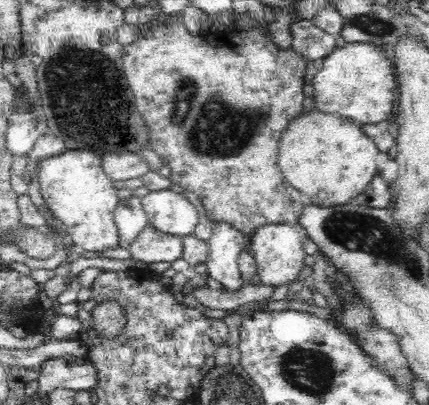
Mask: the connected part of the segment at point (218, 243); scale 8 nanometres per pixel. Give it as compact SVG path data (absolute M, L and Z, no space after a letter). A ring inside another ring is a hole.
M212 221L209 254L205 258L207 274L220 282L228 292L238 292L242 286L238 259L248 247L248 236L223 221Z

